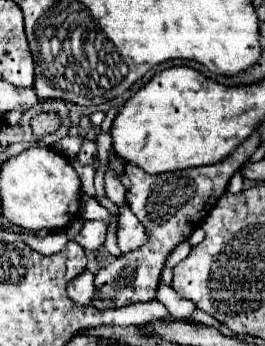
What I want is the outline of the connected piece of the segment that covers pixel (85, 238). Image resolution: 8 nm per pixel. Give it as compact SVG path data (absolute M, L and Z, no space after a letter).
M90 220L90 222L84 222L80 234L74 240L84 250L98 250L104 244L104 238L106 238L106 222Z

